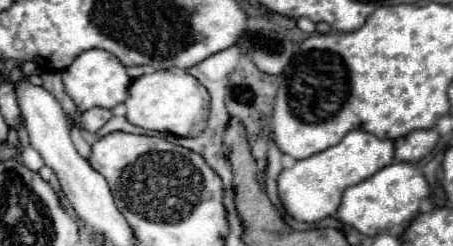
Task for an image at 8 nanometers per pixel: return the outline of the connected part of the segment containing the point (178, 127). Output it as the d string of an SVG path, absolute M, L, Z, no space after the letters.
M156 71L132 81L126 99L126 119L146 131L172 133L178 137L196 137L204 131L210 113L210 95L206 87L184 71Z

